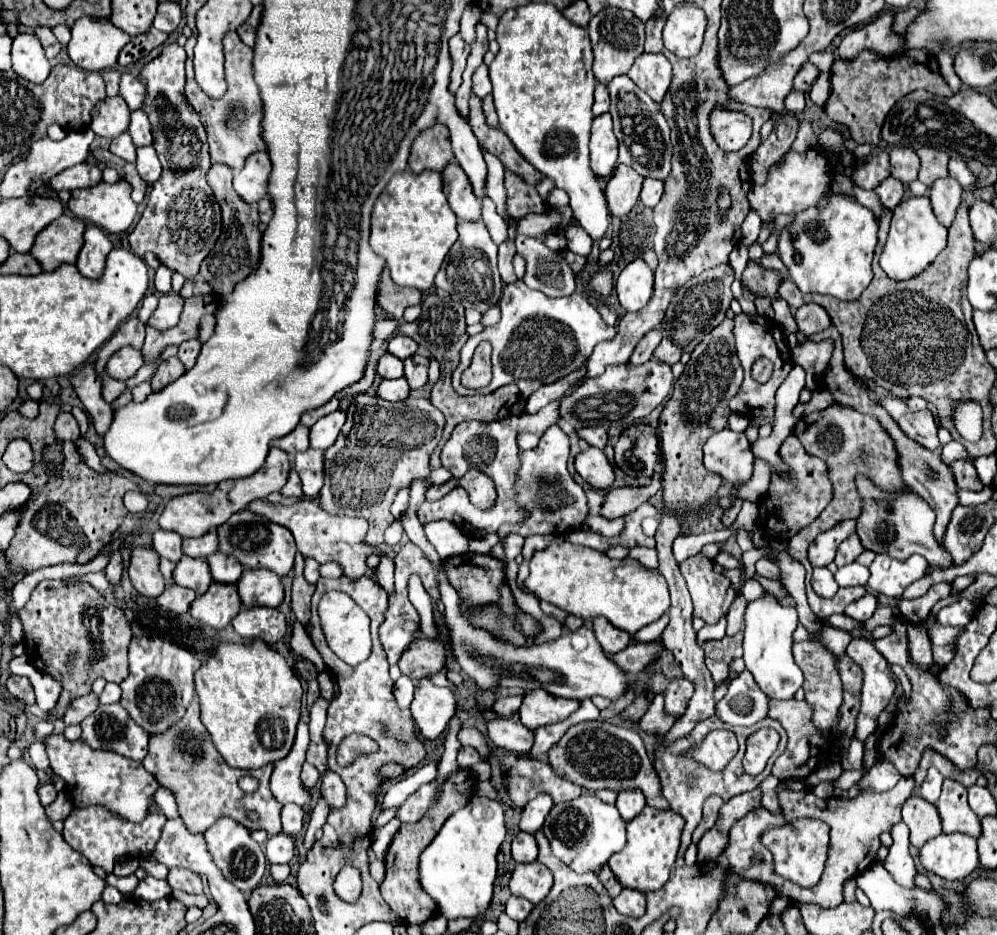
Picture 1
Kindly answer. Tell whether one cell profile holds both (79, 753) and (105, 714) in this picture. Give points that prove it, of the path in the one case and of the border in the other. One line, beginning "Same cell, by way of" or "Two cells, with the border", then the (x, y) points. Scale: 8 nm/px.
Two cells, with the border (81, 738), (87, 743), (87, 746), (95, 750), (111, 751), (118, 755), (126, 756), (128, 759), (142, 762)

